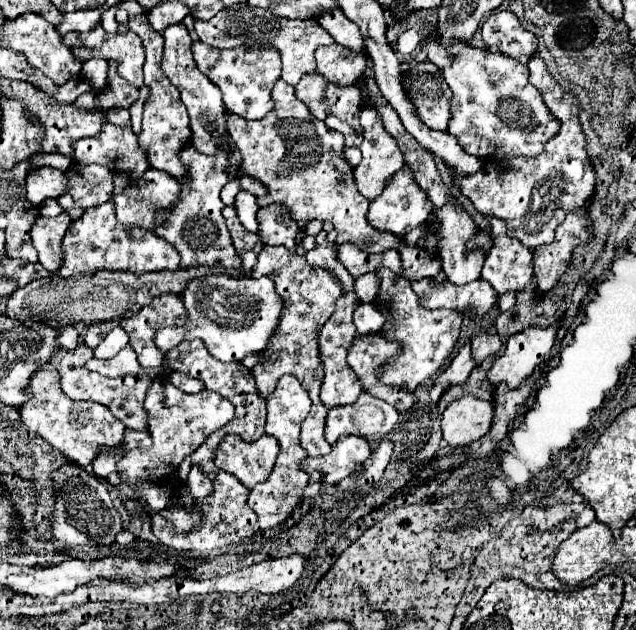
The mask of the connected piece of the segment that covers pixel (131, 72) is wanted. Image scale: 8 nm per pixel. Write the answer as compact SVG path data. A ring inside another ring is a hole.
M99 25L89 33L81 33L83 47L73 49L73 55L79 61L87 61L93 57L115 59L119 63L119 75L135 87L143 85L143 63L145 63L145 49L141 39L133 31L125 31L123 37L111 37Z

